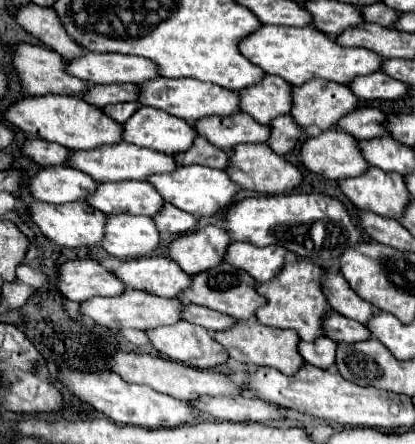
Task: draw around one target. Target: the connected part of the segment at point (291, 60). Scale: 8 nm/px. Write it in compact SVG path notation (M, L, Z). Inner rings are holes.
M263 25L257 33L249 35L239 45L241 53L255 65L259 65L269 75L279 75L291 85L303 85L313 77L337 81L337 83L351 83L351 79L359 75L371 75L381 71L381 55L375 55L367 49L353 49L341 47L331 35L323 35L315 31L315 27L277 27L277 25Z

